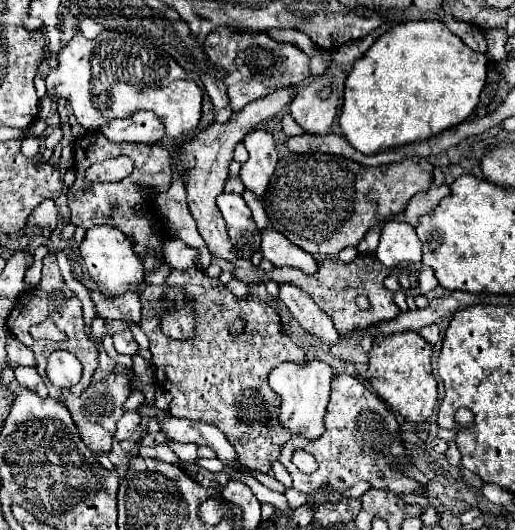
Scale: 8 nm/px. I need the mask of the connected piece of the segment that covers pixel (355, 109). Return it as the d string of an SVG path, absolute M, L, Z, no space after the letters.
M410 20L394 26L354 62L346 78L342 134L366 156L428 140L468 120L486 86L486 76L486 54L470 50L440 20Z

